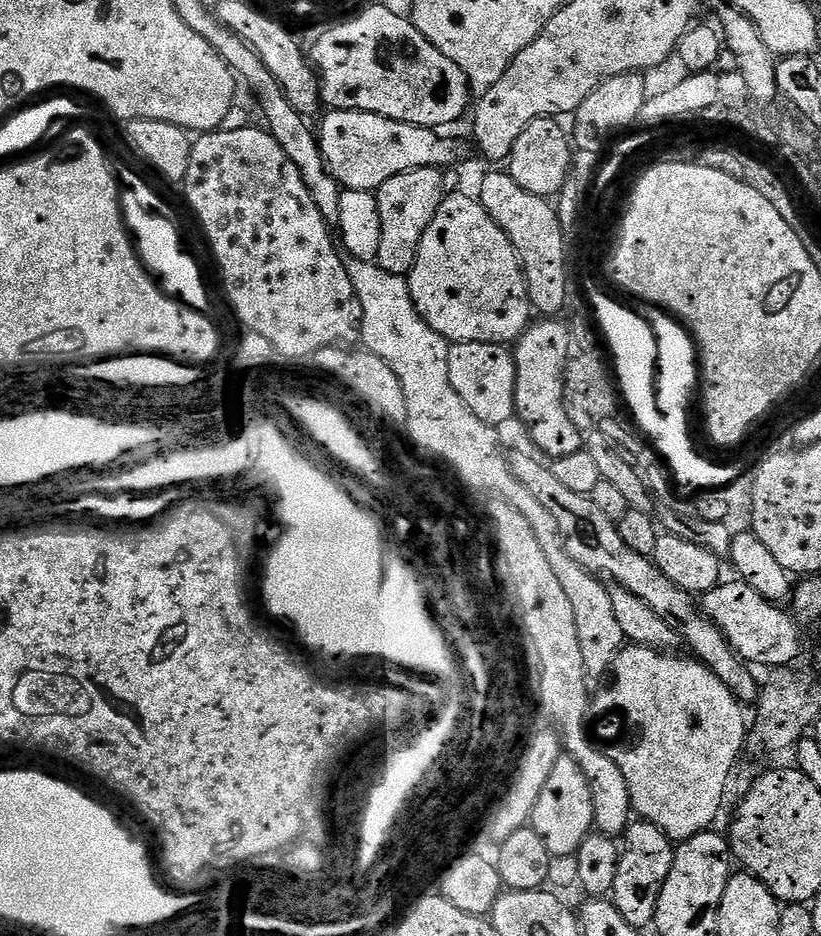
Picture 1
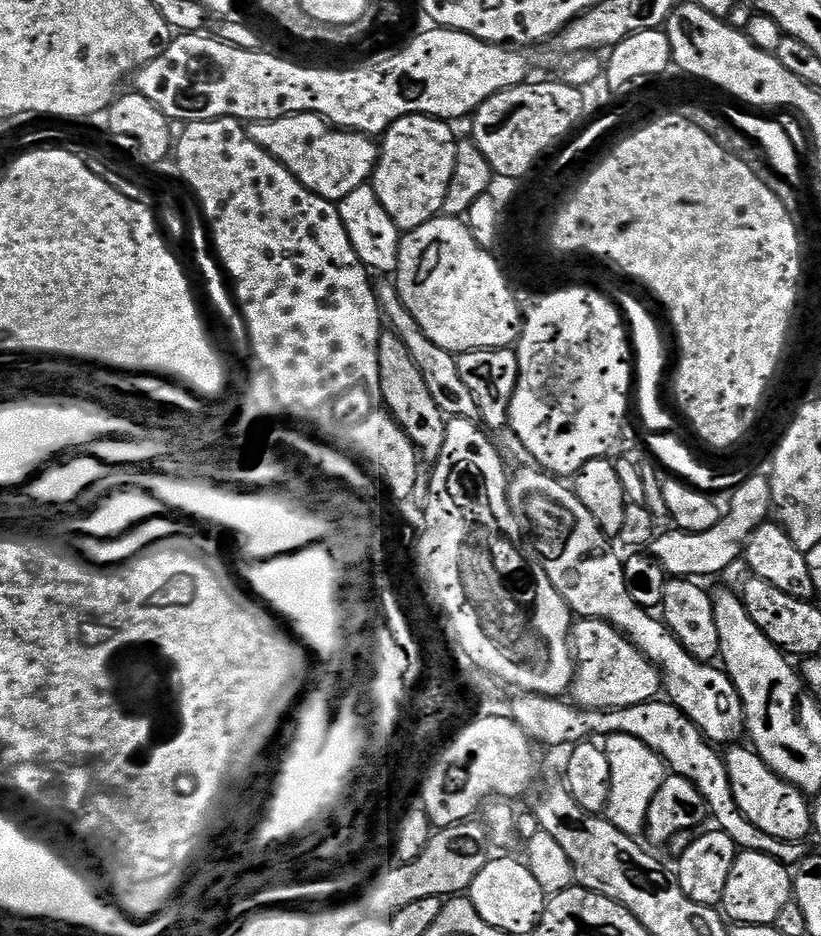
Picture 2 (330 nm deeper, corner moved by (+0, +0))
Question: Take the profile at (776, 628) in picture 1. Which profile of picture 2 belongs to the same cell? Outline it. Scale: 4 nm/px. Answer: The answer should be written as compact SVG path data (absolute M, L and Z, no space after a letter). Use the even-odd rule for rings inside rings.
M577 619L572 625L570 643L576 665L570 696L579 707L608 712L655 701L661 695L659 667L650 663L614 625L605 620ZM644 684L648 684L648 688L644 688Z

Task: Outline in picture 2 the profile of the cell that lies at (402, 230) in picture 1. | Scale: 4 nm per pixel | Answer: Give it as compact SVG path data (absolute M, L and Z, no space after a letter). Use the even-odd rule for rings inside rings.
M407 116L391 124L379 141L380 157L376 160L370 183L378 194L378 202L386 206L386 214L394 218L394 226L398 226L401 233L412 232L443 213L446 190L450 190L450 182L454 178L458 143L458 136L452 133L452 128L449 121L436 120L433 116Z

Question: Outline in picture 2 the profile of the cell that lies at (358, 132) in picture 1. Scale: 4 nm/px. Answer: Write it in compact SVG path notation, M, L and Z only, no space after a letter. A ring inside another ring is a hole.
M299 112L293 116L283 116L277 120L258 120L247 125L248 137L262 150L266 150L306 190L318 194L327 200L338 202L350 194L350 190L358 190L358 186L369 183L372 171L376 169L376 160L380 157L377 141L360 132L343 130L327 130L326 121L312 112Z

